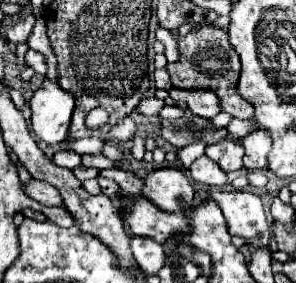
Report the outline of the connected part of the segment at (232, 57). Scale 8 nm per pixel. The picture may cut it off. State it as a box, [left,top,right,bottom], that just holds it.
[165,26,255,120]

